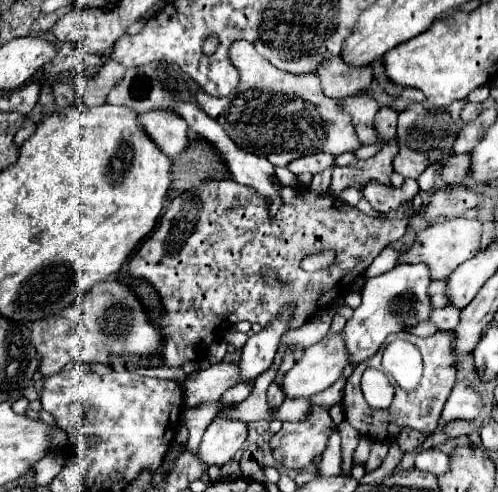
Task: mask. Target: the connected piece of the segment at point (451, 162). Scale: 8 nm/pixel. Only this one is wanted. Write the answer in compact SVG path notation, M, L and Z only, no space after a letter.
M454 154L444 160L440 176L446 184L468 184L468 170L470 170L470 156L468 154Z

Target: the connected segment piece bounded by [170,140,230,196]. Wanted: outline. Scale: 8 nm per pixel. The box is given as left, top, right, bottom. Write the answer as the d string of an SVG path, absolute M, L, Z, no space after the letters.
M196 140L184 150L184 154L180 152L172 158L170 196L182 194L184 190L198 186L200 182L216 180L216 176L218 180L230 178L228 168L210 144L206 144L204 140Z

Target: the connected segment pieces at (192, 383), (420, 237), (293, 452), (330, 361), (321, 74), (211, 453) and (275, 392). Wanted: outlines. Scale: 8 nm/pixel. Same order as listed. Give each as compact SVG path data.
M218 362L206 370L198 370L196 376L190 376L182 382L182 394L186 406L202 406L206 402L218 402L224 390L236 386L238 364Z
M444 220L434 222L428 228L420 230L416 234L416 240L406 248L398 252L396 264L426 264L430 268L430 280L444 280L448 278L462 262L476 256L482 236L482 222L480 220Z
M314 406L310 416L306 420L302 420L302 422L284 422L280 432L276 432L270 438L270 448L272 448L272 454L274 454L276 462L286 466L286 468L294 468L294 470L306 468L312 462L314 456L324 452L332 428L334 428L334 424L330 420L328 410L326 408L318 408L318 406Z
M334 334L334 336L326 336L322 342L314 344L314 346L308 346L304 350L304 354L296 360L294 368L288 370L284 376L282 376L282 382L280 382L280 388L284 392L286 398L310 398L322 390L326 390L328 386L332 386L340 374L342 374L342 368L344 364L348 362L348 354L346 354L346 348L344 348L344 340L342 340L342 334Z
M332 58L316 68L316 76L320 78L322 92L330 98L346 98L360 94L372 82L372 68L352 68L342 62L342 58Z
M214 418L200 440L196 458L204 466L224 466L242 448L244 440L246 440L244 422Z
M272 382L272 384L268 386L266 396L268 396L268 406L270 406L270 410L280 408L280 404L284 402L284 396L282 396L282 392L280 392L280 388L278 388L276 382Z

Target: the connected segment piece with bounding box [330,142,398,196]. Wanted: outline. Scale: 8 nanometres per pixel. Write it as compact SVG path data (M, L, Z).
M388 142L382 146L382 150L368 158L368 160L356 160L348 166L340 166L332 170L332 182L330 190L338 196L344 188L358 188L362 190L364 184L376 180L380 184L390 184L390 174L392 170L392 160L398 152L398 142Z

